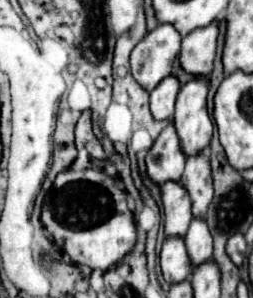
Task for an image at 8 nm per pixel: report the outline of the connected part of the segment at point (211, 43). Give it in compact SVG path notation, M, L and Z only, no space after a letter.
M217 21L185 35L181 53L179 53L181 67L191 75L199 75L199 73L209 75L213 71L213 61L215 61L215 53L217 53L217 39L219 39Z

